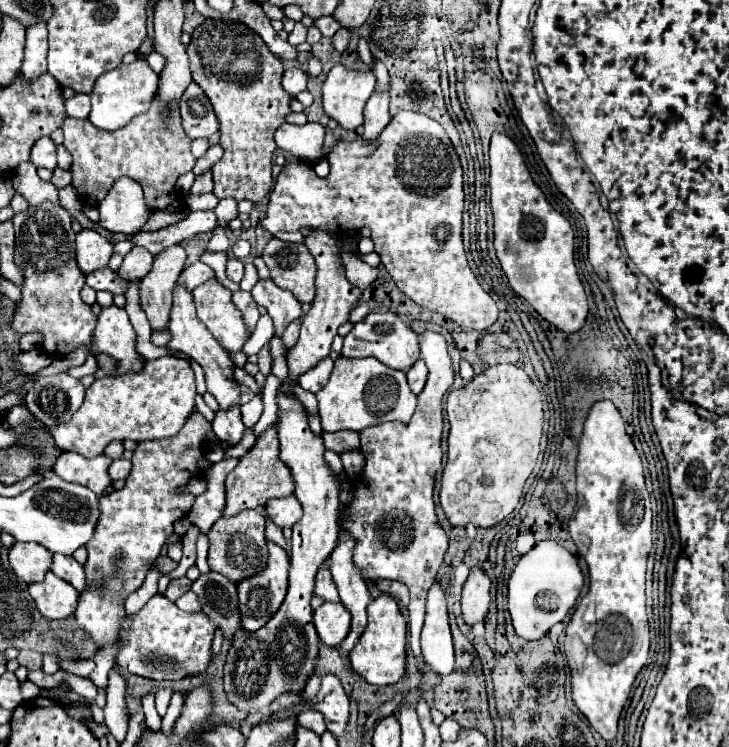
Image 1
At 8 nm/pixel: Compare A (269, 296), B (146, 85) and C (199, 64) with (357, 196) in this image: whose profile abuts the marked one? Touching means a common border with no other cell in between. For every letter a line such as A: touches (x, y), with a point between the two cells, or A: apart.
A: apart
B: apart
C: touches (271, 186)

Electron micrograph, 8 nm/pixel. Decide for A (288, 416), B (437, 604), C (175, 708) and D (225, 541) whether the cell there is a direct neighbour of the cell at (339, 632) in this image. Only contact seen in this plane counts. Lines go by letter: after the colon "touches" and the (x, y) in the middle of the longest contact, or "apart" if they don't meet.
A: touches (314, 626)
B: apart
C: apart
D: apart

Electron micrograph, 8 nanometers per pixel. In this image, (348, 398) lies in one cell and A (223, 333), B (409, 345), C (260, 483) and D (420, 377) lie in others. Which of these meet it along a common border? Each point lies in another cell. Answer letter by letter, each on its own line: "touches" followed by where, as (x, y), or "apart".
A: apart
B: touches (375, 359)
C: apart
D: touches (408, 385)

